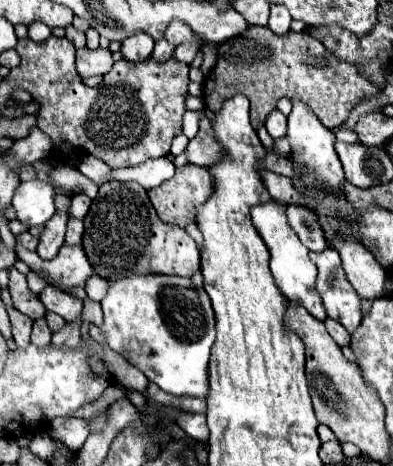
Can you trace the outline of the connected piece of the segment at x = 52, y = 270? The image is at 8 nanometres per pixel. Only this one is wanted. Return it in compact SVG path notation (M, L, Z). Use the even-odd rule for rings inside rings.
M16 242L16 254L20 260L24 260L32 270L42 270L54 286L66 290L72 286L84 286L86 280L94 274L92 264L88 262L88 256L84 256L82 244L78 246L62 246L56 258L52 260L40 260L36 252L30 252L28 248L22 248L20 242Z

